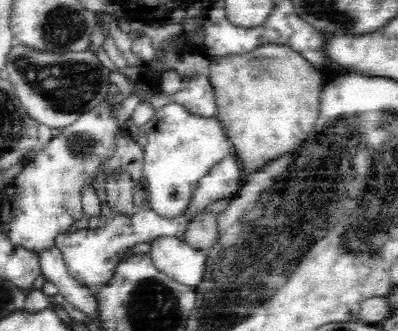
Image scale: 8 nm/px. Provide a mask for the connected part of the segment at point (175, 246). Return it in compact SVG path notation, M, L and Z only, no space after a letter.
M162 237L150 243L149 254L156 269L182 285L192 288L200 285L206 265L205 251L174 237Z

